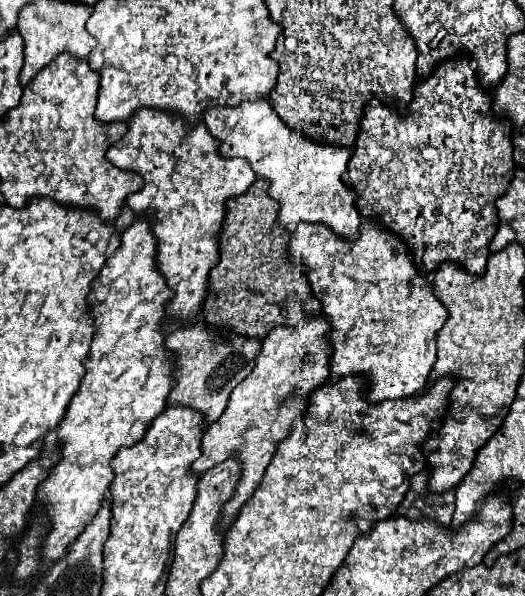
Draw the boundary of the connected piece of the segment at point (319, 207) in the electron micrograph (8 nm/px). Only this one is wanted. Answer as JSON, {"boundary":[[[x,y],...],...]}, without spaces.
{"boundary":[[[268,98],[242,102],[236,108],[210,108],[204,112],[204,124],[220,142],[218,154],[222,158],[244,158],[258,178],[270,182],[268,194],[280,204],[278,224],[282,224],[282,228],[294,232],[300,222],[324,224],[330,232],[350,244],[358,240],[360,216],[354,204],[354,192],[342,184],[342,174],[346,172],[352,150],[314,144],[312,140],[306,140],[302,132],[286,128],[270,108]]]}

